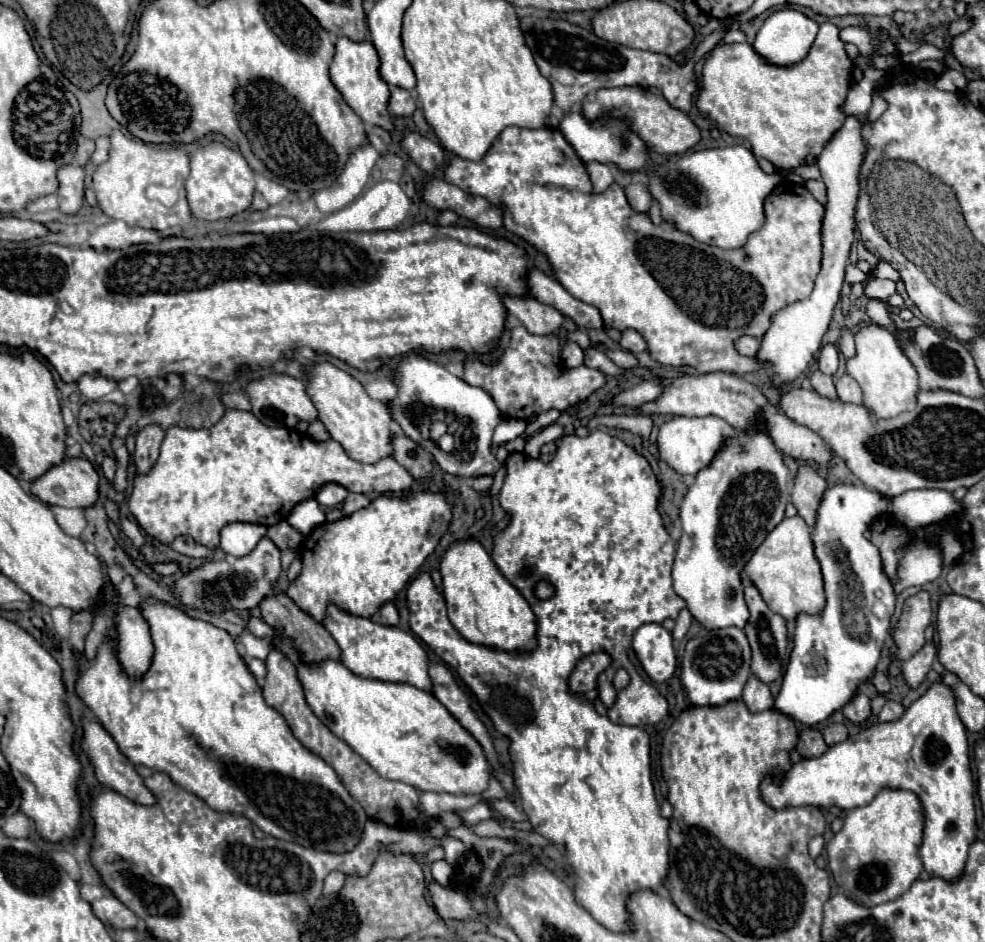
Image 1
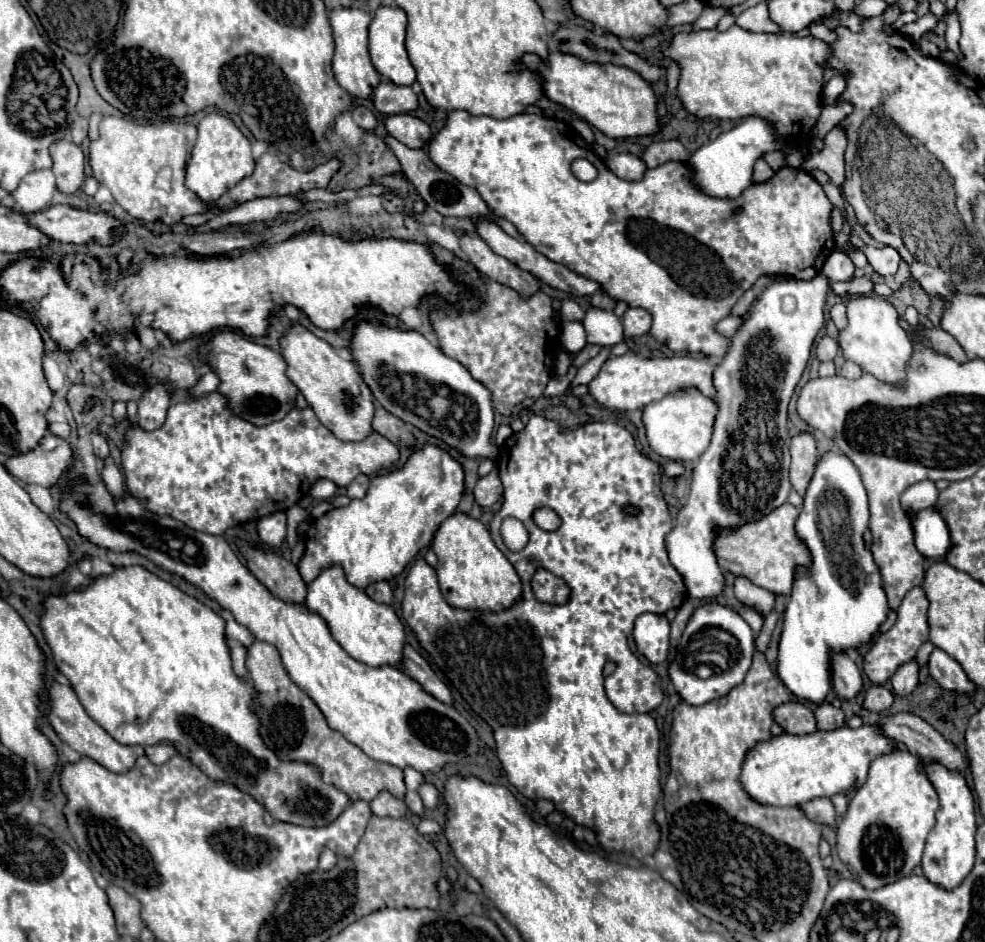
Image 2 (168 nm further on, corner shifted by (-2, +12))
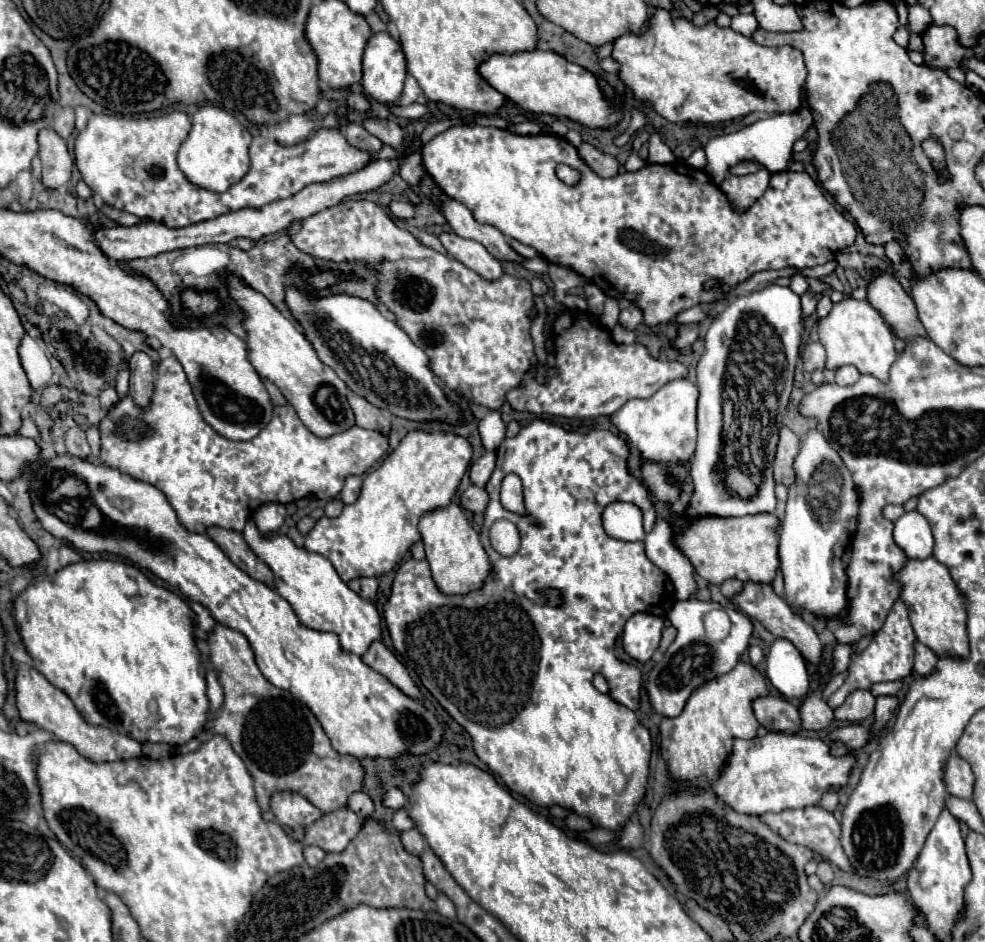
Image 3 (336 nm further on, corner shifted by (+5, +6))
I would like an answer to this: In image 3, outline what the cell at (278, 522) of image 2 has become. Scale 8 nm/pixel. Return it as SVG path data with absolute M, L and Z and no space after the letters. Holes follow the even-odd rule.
M265 503L253 513L253 521L261 533L275 533L283 525L285 505L281 503Z

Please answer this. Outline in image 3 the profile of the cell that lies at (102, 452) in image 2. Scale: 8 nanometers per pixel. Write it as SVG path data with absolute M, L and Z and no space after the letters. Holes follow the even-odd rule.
M71 427L67 431L65 445L67 445L69 453L75 455L75 457L87 459L91 455L91 449L89 449L89 443L87 443L87 437L85 437L85 431L81 427Z

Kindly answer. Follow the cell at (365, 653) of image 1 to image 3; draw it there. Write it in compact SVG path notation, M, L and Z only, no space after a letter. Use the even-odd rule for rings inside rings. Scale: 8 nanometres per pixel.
M251 519L243 529L243 537L249 543L249 547L271 567L271 571L275 573L277 593L289 601L289 605L295 609L303 625L311 629L335 633L339 637L341 649L351 651L359 657L361 653L365 653L365 649L369 649L373 641L381 639L383 631L381 631L381 615L377 607L371 601L361 599L355 591L351 591L339 579L329 559L295 547L295 543L287 535L263 537Z

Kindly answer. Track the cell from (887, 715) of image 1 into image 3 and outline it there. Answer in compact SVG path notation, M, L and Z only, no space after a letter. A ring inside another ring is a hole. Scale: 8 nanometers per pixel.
M857 689L857 691L847 695L847 699L841 707L835 709L835 719L859 723L859 721L871 717L873 709L875 709L875 697L871 695L871 691Z

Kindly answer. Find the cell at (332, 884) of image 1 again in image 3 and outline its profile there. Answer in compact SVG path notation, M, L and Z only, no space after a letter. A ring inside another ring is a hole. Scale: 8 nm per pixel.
M305 847L305 861L311 865L311 867L317 867L323 859L325 859L325 851L319 849L319 847Z

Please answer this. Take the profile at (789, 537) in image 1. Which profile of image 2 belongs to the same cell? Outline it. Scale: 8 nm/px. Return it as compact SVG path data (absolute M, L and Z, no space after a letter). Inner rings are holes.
M784 503L758 521L746 523L736 529L722 529L714 539L718 565L732 575L750 579L754 585L760 585L774 595L788 595L788 591L792 589L796 563L808 563L808 551L804 551L804 547L796 543L796 515L798 509L790 503Z

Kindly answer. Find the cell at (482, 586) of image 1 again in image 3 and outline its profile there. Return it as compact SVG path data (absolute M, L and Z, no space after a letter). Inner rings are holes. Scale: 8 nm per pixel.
M451 503L443 509L435 509L421 517L419 531L423 535L423 545L427 553L427 561L431 565L433 581L441 589L441 593L449 595L465 595L477 589L485 577L493 575L493 565L479 541L477 531L469 525L461 507Z

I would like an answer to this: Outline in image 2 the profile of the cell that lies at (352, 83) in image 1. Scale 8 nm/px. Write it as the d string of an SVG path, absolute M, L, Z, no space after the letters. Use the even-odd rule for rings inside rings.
M340 7L340 9L330 11L330 27L332 27L334 43L336 43L336 53L332 59L334 77L342 89L346 89L350 95L360 97L360 99L368 99L368 95L372 95L372 87L376 87L376 83L380 81L368 55L370 21L372 21L370 13L358 7Z

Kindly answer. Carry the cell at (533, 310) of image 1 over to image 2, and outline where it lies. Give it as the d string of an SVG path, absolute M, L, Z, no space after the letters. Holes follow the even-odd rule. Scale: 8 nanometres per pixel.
M462 235L460 237L460 247L466 253L468 261L486 277L512 287L514 291L520 291L520 295L528 297L532 293L536 293L538 281L536 277L532 277L528 271L522 271L520 267L516 267L512 261L496 255L480 237L470 237L470 235Z

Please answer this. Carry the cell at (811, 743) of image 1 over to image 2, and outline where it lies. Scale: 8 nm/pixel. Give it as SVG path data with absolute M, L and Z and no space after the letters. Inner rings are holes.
M788 701L782 703L774 709L774 721L786 731L786 733L794 733L794 735L806 735L816 731L816 719L814 713L796 701Z

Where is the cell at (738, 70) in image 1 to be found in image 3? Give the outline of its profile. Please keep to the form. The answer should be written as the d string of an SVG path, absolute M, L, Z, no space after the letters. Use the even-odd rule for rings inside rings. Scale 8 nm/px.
M657 9L651 17L651 27L645 35L623 35L615 41L613 59L621 63L619 75L633 91L635 99L653 103L655 111L671 123L723 123L745 117L753 111L759 113L795 113L801 107L805 85L803 53L791 45L763 47L751 37L735 33L731 27L719 29L715 23L695 27L683 17L673 17L665 9Z

